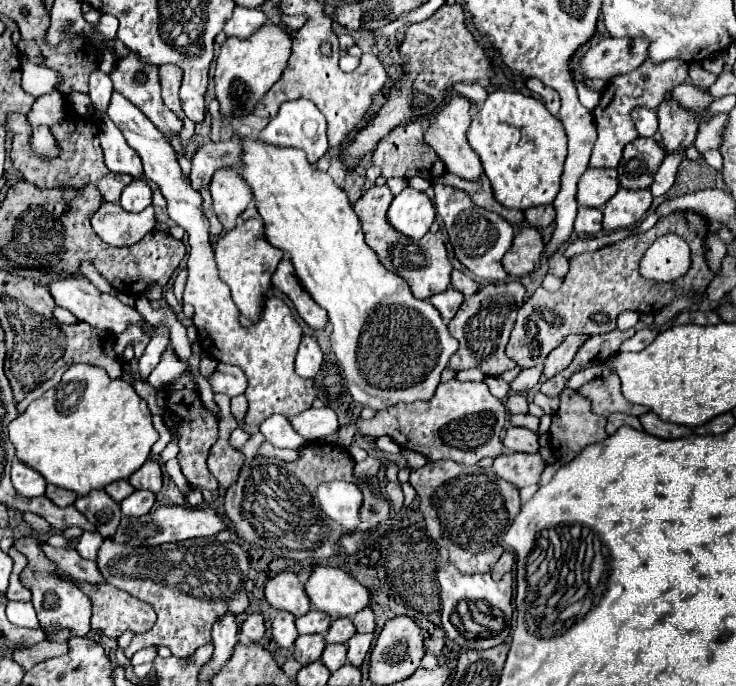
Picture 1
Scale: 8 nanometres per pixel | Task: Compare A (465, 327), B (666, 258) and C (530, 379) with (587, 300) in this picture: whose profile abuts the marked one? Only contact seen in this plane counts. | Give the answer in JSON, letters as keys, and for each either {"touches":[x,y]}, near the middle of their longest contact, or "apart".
{"A":{"touches":[510,334]},"B":{"touches":[651,244]},"C":{"touches":[532,367]}}

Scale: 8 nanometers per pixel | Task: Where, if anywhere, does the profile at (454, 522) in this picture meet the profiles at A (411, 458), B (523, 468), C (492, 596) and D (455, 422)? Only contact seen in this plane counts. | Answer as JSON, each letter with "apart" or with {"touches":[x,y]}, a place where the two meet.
{"A":{"touches":[420,467]},"B":{"touches":[504,479]},"C":{"touches":[465,572]},"D":{"touches":[453,461]}}

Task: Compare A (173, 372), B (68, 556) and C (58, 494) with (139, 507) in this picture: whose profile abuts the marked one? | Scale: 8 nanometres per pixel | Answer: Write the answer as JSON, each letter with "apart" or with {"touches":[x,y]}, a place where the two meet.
{"A":"apart","B":"apart","C":"apart"}

